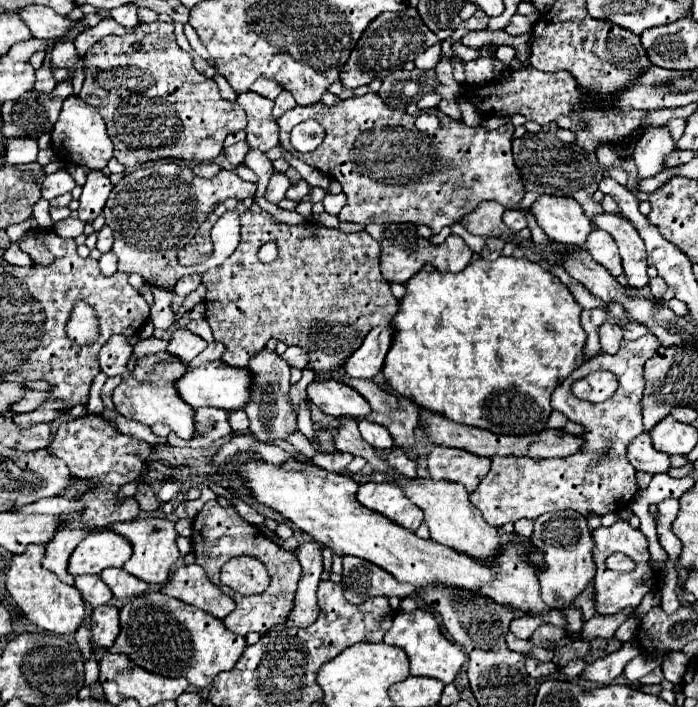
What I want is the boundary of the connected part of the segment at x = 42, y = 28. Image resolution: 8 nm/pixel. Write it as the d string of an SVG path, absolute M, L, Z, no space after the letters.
M30 6L18 12L26 26L32 30L34 38L44 38L44 40L60 40L66 36L68 30L72 28L82 28L88 30L100 22L100 14L86 14L82 20L72 22L68 16L60 16L52 12L48 6Z

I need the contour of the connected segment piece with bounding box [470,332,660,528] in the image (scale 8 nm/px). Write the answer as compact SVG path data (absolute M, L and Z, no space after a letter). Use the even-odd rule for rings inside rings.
M644 334L638 340L622 340L618 354L598 354L588 360L582 368L574 370L564 384L560 384L552 394L552 408L562 412L568 420L582 424L582 448L566 458L536 460L516 458L516 456L496 456L492 458L492 468L480 486L470 494L470 502L482 512L484 520L500 528L506 522L516 522L520 518L538 518L546 512L574 510L582 516L608 512L620 512L638 494L636 470L626 460L628 442L644 432L642 424L642 392L644 392L644 362L654 356L660 342L654 334ZM610 370L618 378L618 390L612 398L600 404L580 400L572 394L572 384L590 372Z

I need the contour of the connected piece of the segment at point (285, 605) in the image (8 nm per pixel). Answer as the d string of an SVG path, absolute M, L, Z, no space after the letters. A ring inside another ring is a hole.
M210 500L204 504L204 508L200 510L200 514L194 518L194 532L192 532L192 544L194 544L194 554L196 554L196 564L202 566L208 574L208 578L220 586L226 594L230 594L230 598L236 602L234 612L228 614L228 618L224 618L224 626L240 636L246 636L250 632L258 632L258 634L266 634L272 626L276 624L284 624L292 606L294 606L294 594L296 594L296 586L300 580L300 562L294 554L282 550L278 544L274 544L272 540L268 540L268 536L258 528L248 524L244 518L238 516L234 506L222 508L216 500ZM236 556L254 556L258 558L270 574L270 586L268 590L264 590L262 594L256 596L242 596L238 592L230 592L228 586L224 586L220 582L220 568Z

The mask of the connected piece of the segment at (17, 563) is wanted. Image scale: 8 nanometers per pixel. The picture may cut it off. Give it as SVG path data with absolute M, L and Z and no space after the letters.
M28 546L28 550L20 556L12 558L8 576L6 576L6 590L10 592L16 606L22 610L22 614L36 626L54 632L54 634L72 634L80 626L84 618L84 600L82 594L74 588L64 584L56 574L44 570L40 566L44 558L44 546Z

